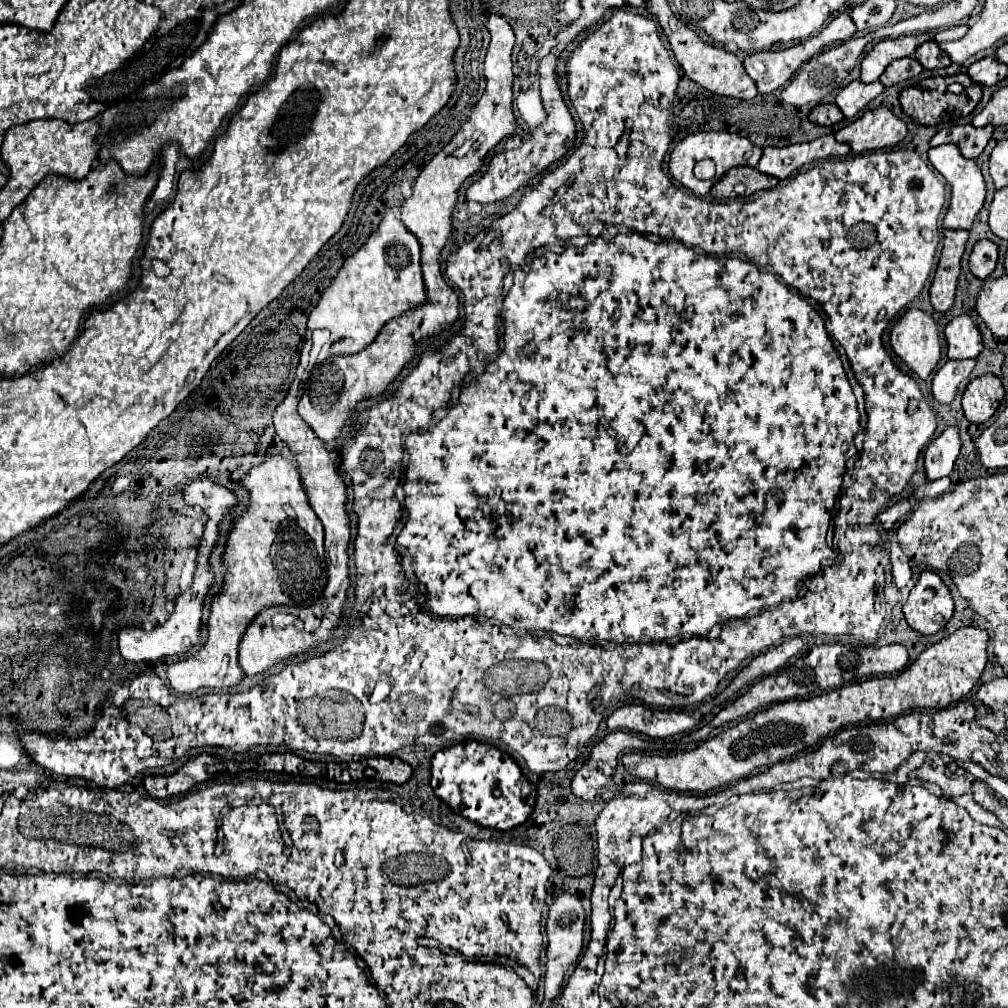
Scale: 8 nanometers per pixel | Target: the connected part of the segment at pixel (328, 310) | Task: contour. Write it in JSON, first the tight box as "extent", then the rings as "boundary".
{"extent":[299,213,427,371],"boundary":[[[387,213],[377,231],[373,231],[371,237],[365,241],[365,245],[345,261],[329,289],[319,299],[317,307],[311,311],[307,325],[309,333],[321,329],[329,333],[329,339],[317,349],[319,353],[315,359],[309,357],[309,351],[313,347],[311,343],[307,343],[299,369],[307,371],[309,367],[319,365],[335,355],[359,353],[375,341],[377,333],[387,321],[425,305],[427,297],[419,257],[421,247],[417,237],[413,237],[413,233],[409,233],[407,227],[393,213]]]}

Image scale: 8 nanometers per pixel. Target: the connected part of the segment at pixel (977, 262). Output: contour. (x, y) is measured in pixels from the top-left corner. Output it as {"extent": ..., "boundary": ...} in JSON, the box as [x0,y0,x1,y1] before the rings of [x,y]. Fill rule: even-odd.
{"extent":[969,239,997,279],"boundary":[[[981,239],[975,243],[971,257],[969,257],[969,269],[975,277],[985,279],[993,273],[997,263],[997,245],[989,239]]]}

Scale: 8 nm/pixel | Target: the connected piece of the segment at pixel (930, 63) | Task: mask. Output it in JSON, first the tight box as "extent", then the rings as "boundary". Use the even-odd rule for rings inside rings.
{"extent":[917,41,951,69],"boundary":[[[927,41],[917,49],[917,61],[923,65],[923,69],[941,69],[941,67],[949,67],[951,61],[945,55],[945,51],[939,49],[937,43]]]}

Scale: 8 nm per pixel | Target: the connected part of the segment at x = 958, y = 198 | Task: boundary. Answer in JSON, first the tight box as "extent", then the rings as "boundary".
{"extent":[929,145,985,229],"boundary":[[[955,145],[931,147],[929,161],[951,185],[951,203],[949,203],[947,215],[943,219],[943,227],[945,229],[971,229],[973,219],[981,211],[983,201],[985,201],[985,181],[983,181],[981,169],[977,167],[977,163],[973,159],[965,159]]]}

